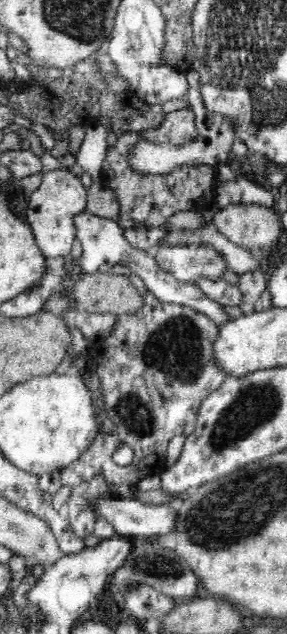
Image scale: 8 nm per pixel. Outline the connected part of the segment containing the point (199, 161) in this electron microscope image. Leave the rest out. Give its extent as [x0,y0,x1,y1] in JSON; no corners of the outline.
[126,68,237,177]

